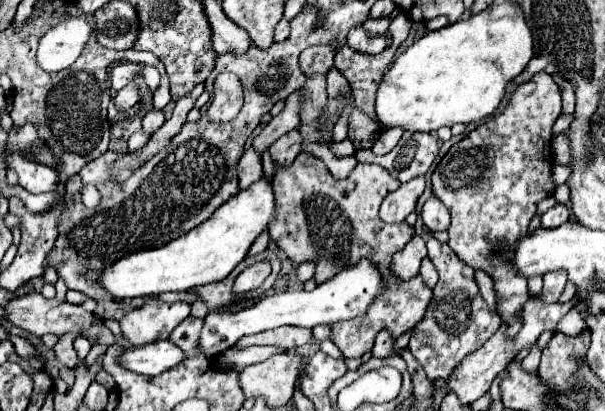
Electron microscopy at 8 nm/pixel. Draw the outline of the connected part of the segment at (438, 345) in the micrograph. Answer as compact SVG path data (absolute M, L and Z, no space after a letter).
M429 239L427 251L429 259L439 271L439 281L433 289L433 299L423 321L411 333L409 351L421 363L429 379L449 379L449 375L453 375L455 367L459 367L465 355L477 351L477 347L483 347L489 337L495 335L501 325L501 315L487 309L487 303L481 299L473 267L465 267L465 263L461 263L461 259L453 255L453 249L447 243Z

